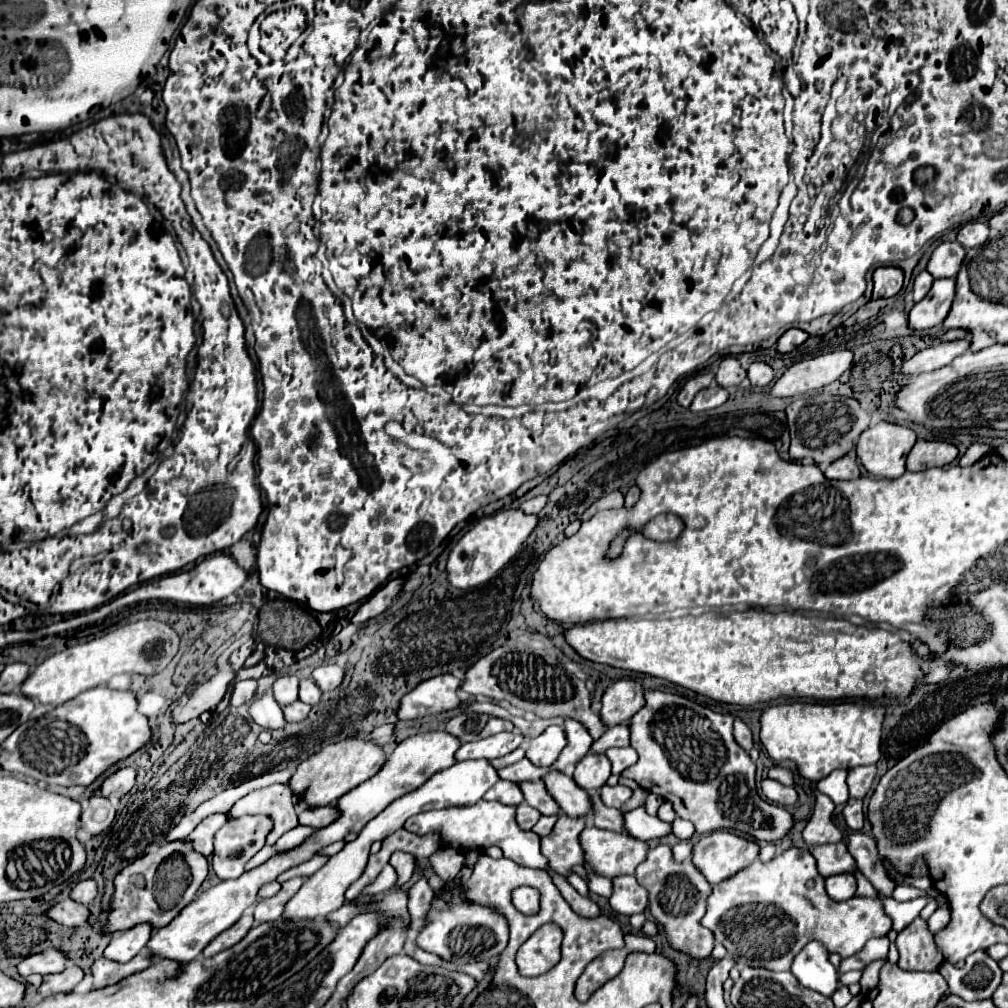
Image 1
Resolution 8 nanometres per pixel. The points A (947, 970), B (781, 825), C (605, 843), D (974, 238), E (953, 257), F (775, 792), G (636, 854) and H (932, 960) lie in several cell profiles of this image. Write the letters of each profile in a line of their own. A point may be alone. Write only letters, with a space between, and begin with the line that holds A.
A
B
C G
D
E
F
H

